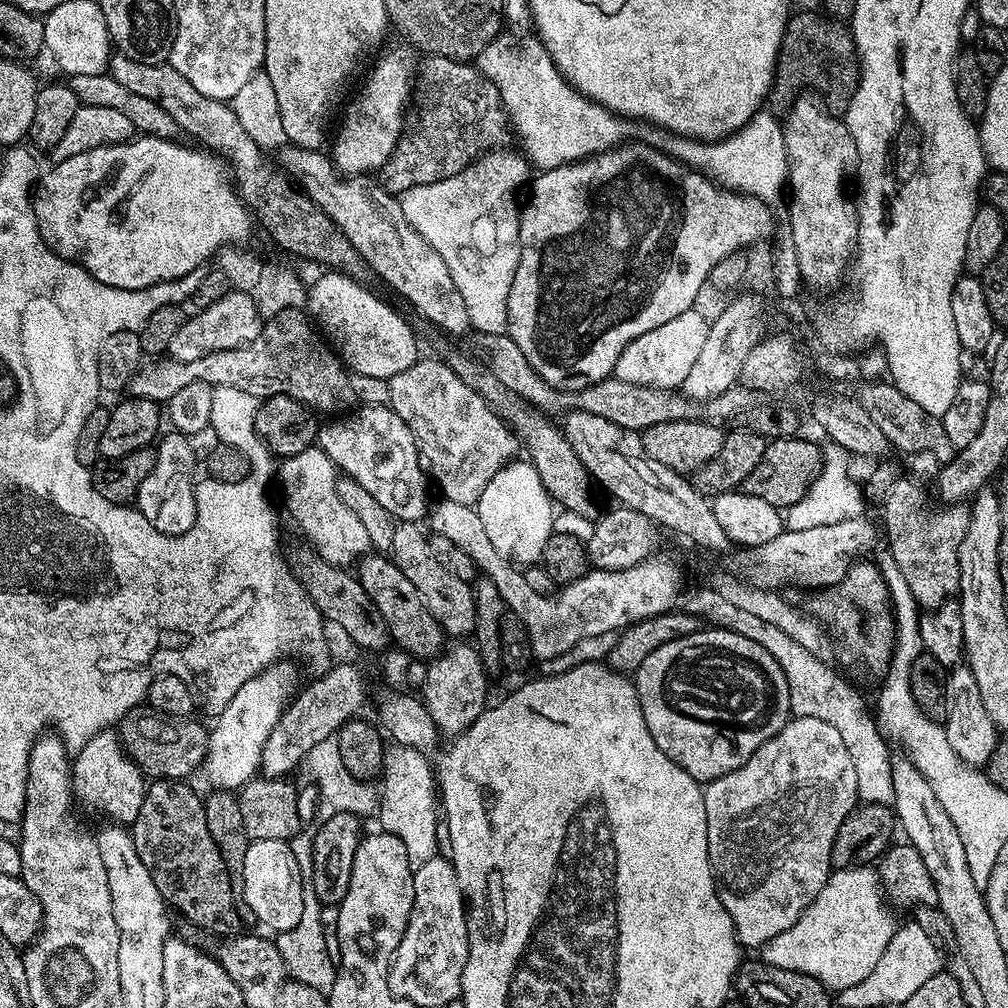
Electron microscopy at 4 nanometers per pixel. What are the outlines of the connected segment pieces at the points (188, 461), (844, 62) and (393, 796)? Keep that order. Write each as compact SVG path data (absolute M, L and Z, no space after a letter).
M175 430L166 432L155 445L154 470L146 474L146 482L142 482L134 504L146 522L154 526L154 530L167 536L181 536L189 532L196 521L196 452L192 449L193 441L189 437Z
M819 11L798 12L788 18L776 59L776 77L772 79L771 99L792 102L805 90L821 92L816 94L822 97L828 111L843 114L847 112L854 98L854 90L860 84L860 62L849 25Z
M392 746L384 753L379 804L376 818L379 818L381 831L388 832L402 840L413 869L430 862L438 855L436 848L436 820L438 824L438 785L433 765L417 748Z

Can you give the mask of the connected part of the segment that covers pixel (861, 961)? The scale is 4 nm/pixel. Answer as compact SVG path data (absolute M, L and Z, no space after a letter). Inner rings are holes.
M875 867L835 869L828 876L826 886L818 890L818 898L806 906L798 922L794 922L790 930L782 930L778 938L770 938L770 942L764 945L763 963L778 966L782 970L794 970L798 974L810 974L810 978L818 978L818 982L829 990L855 990L862 978L870 978L870 970L878 966L886 946L890 946L890 938L894 938L898 927L895 914L886 903L884 889L880 887L880 874Z

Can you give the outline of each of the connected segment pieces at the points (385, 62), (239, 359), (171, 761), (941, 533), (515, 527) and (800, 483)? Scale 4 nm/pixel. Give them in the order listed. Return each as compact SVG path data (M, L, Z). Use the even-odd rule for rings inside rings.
M389 47L379 57L381 60L369 70L368 77L365 78L364 85L360 88L360 93L348 105L347 103L343 105L342 115L339 117L340 125L338 125L338 120L334 135L331 137L333 140L330 157L337 171L344 176L379 173L404 132L406 127L404 111L407 108L409 111L410 101L414 96L418 59L416 60L417 53L411 47L403 47L392 49Z
M287 308L277 316L265 319L258 338L234 350L218 350L206 354L206 358L185 364L171 358L145 363L133 374L127 391L138 398L167 402L182 390L182 386L190 386L190 382L206 382L213 388L234 386L258 398L289 396L301 400L317 413L340 414L357 403L350 386L349 369L337 353L326 346L313 321L300 308Z
M141 706L131 708L118 725L118 735L120 744L128 757L140 767L140 771L145 777L152 780L184 780L192 771L199 769L203 765L206 754L208 753L208 734L209 729L203 728L196 721L196 718L186 716L167 716L161 712L155 712L152 708Z
M893 479L888 497L882 505L884 526L888 530L887 551L894 554L898 570L906 577L906 586L924 610L935 610L951 601L960 590L960 551L966 526L970 526L967 503L944 504L937 512L928 509L928 496L920 484L912 480Z
M517 458L505 464L486 482L474 507L494 550L502 558L517 566L539 565L543 561L546 542L554 531L554 501L531 462Z
M795 435L769 442L766 454L762 454L762 462L758 462L758 466L746 474L742 491L754 498L762 498L762 502L770 502L770 506L778 510L786 510L799 502L819 478L824 466L821 445L816 445L812 440L800 439L799 435Z

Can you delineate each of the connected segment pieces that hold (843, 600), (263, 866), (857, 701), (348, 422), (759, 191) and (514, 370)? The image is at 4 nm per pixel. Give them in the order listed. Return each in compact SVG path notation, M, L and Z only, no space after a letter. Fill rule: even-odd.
M857 562L853 564L851 570L846 574L846 578L842 578L840 582L830 588L817 591L813 596L816 597L812 600L812 608L810 607L811 615L835 639L837 636L870 671L877 672L877 674L887 672L888 661L892 658L892 651L896 649L896 619L892 613L892 599L888 593L888 587L875 563Z
M254 840L246 850L246 866L242 866L242 878L246 886L246 902L254 910L257 921L273 933L290 930L302 918L303 884L306 881L299 872L298 862L292 853L292 845L286 840Z
M731 609L727 613L726 627L730 632L742 634L742 638L750 638L750 642L758 642L778 666L782 666L782 674L786 674L786 686L790 686L790 706L792 716L802 718L819 718L822 722L834 726L846 745L846 751L854 762L854 774L858 774L857 797L865 804L891 805L894 798L894 782L892 781L893 753L888 753L889 743L873 713L864 705L864 700L856 696L856 692L846 681L836 676L827 668L821 657L802 650L794 638L782 634L778 626L770 626L770 622L762 622L762 618L754 618L754 614L746 614L746 610Z
M372 404L357 407L351 414L329 420L332 421L325 428L323 425L319 429L318 447L336 463L337 469L374 494L374 498L378 498L378 502L386 506L386 510L397 521L423 521L430 508L430 480L416 444L416 435L410 426L398 418L391 406Z
M498 36L492 40L490 46L476 59L476 67L488 80L494 82L500 91L504 109L507 110L509 125L522 144L520 146L527 161L537 167L539 171L556 169L560 165L570 164L576 160L583 160L588 156L594 156L597 152L606 152L609 148L615 148L617 144L635 142L645 144L678 162L682 162L691 168L693 172L701 172L721 188L731 188L739 192L741 196L751 196L753 200L776 206L780 200L780 191L785 191L788 182L788 155L786 154L786 138L779 119L761 110L753 116L752 121L739 132L733 132L722 140L705 142L692 140L688 136L680 136L677 132L667 132L659 128L657 124L637 122L626 116L617 116L615 112L608 111L601 104L595 104L590 98L581 95L579 91L568 83L565 77L558 71L549 52L538 38L530 36L530 39L522 40L517 45L505 36Z
M508 335L484 336L482 342L488 347L486 363L492 369L492 373L503 382L509 390L514 390L543 413L551 413L551 408L568 410L573 406L590 414L598 414L618 426L628 428L632 432L640 432L643 429L654 426L658 422L667 420L699 420L701 418L709 422L735 421L742 414L742 410L750 410L752 404L757 403L757 393L743 383L737 382L730 390L722 390L709 400L692 400L685 396L683 391L669 390L667 388L655 388L654 386L638 386L634 382L622 382L615 378L598 380L581 392L561 392L558 388L552 388L550 382L546 382L530 362L526 362L526 354L518 350L518 342L514 342Z

